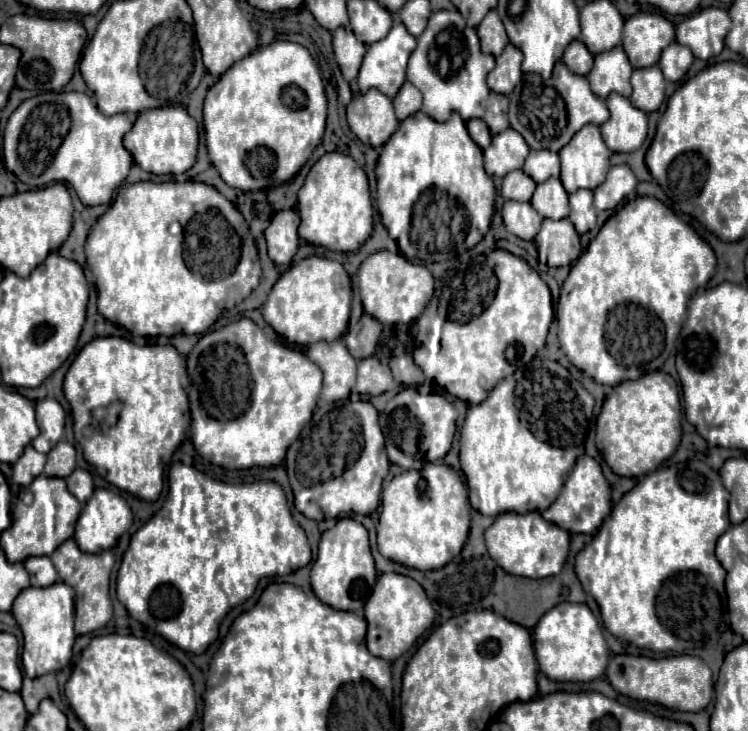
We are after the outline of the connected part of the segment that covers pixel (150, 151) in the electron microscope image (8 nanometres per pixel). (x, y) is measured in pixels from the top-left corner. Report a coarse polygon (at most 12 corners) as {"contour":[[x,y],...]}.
{"contour":[[182,106],[144,110],[124,148],[150,174],[182,174],[198,154]]}

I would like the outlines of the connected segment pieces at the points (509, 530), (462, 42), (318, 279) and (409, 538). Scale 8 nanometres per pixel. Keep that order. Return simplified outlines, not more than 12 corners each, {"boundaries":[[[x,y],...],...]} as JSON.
{"boundaries":[[[540,512],[500,514],[486,530],[498,566],[558,574],[570,534]],[[458,10],[430,16],[408,80],[436,122],[484,116],[494,58]],[[312,256],[280,276],[262,316],[308,346],[348,328],[350,276]],[[446,464],[382,490],[378,550],[416,570],[460,554],[464,480]]]}

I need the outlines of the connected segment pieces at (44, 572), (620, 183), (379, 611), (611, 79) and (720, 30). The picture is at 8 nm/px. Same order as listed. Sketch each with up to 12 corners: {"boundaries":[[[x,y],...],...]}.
{"boundaries":[[[46,556],[24,560],[32,586],[52,586],[58,578]],[[612,166],[594,190],[600,212],[618,208],[638,180],[630,166]],[[382,574],[366,602],[368,650],[394,662],[432,626],[424,588]],[[620,46],[596,56],[586,78],[592,92],[632,94],[632,66]],[[704,8],[676,28],[700,60],[718,56],[732,28],[728,12]]]}

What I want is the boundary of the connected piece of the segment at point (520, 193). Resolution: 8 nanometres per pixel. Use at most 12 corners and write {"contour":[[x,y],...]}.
{"contour":[[522,170],[504,176],[506,200],[530,202],[536,182]]}

